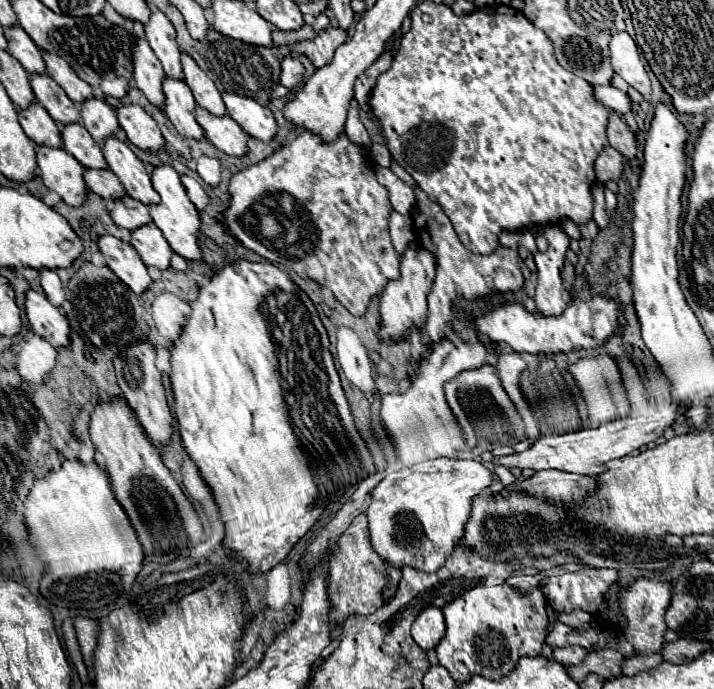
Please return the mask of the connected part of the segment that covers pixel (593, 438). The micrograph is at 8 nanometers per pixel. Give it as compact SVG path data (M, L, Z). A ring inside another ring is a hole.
M668 404L664 408L654 408L652 412L646 414L638 414L638 416L626 416L620 420L612 420L606 422L598 428L592 430L580 430L580 432L572 432L572 434L552 434L552 436L544 436L538 438L532 448L528 448L526 452L520 454L512 454L512 456L500 456L494 458L494 464L502 464L506 468L518 466L522 470L564 470L564 472L576 472L576 474L602 474L606 472L606 462L614 460L614 458L622 458L626 454L630 454L632 450L638 450L650 442L654 442L656 438L660 438L664 434L664 430L668 426L672 426L676 422L680 404Z

